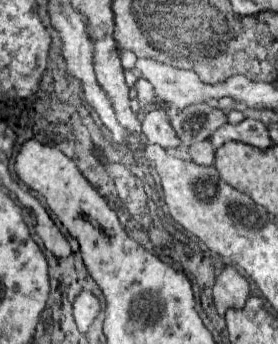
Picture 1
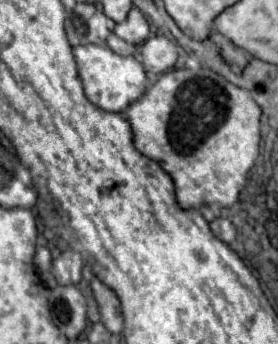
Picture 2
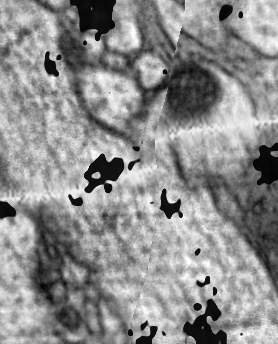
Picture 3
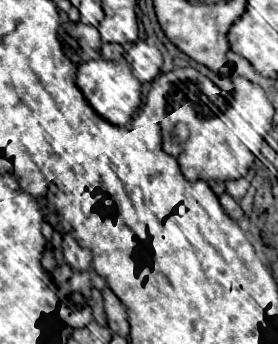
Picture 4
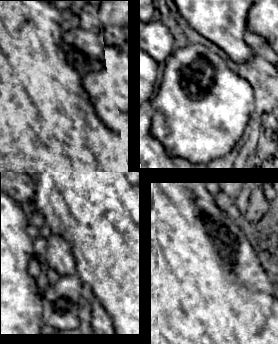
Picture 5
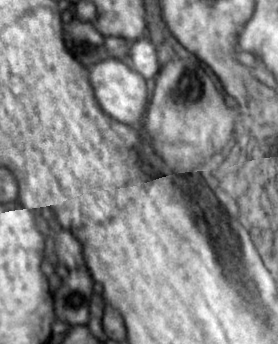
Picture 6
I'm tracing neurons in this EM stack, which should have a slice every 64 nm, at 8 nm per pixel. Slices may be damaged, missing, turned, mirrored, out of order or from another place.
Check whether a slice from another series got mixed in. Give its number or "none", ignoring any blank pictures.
1

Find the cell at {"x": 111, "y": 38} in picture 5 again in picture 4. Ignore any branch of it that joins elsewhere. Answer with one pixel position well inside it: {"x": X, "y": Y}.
{"x": 111, "y": 51}

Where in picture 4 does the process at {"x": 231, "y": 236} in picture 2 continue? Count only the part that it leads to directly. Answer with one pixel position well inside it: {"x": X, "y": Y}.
{"x": 231, "y": 207}

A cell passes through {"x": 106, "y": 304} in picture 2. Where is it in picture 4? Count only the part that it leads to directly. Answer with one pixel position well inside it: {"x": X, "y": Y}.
{"x": 117, "y": 318}

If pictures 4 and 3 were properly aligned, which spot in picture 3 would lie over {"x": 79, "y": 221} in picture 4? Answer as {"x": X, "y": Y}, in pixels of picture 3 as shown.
{"x": 74, "y": 236}

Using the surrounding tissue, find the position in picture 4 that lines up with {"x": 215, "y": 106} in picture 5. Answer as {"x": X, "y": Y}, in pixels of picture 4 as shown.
{"x": 228, "y": 117}

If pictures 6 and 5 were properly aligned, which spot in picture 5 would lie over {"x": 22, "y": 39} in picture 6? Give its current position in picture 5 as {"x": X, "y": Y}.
{"x": 24, "y": 50}

